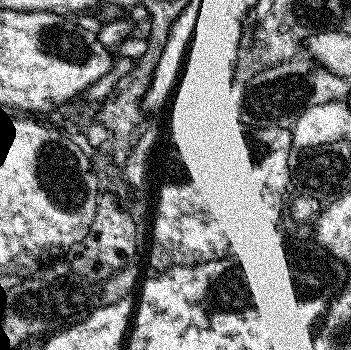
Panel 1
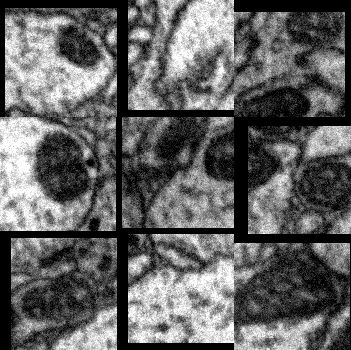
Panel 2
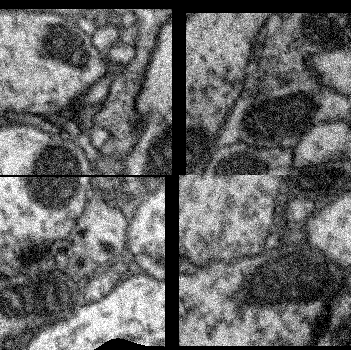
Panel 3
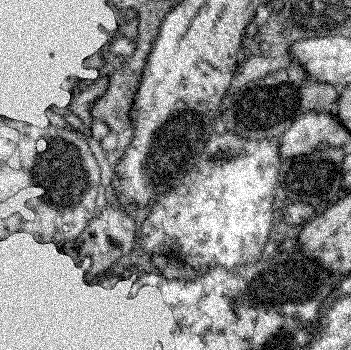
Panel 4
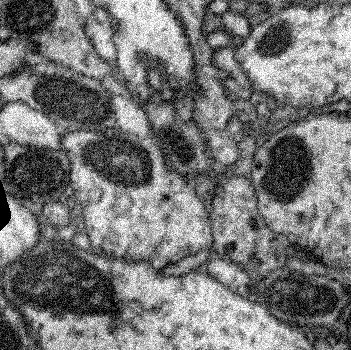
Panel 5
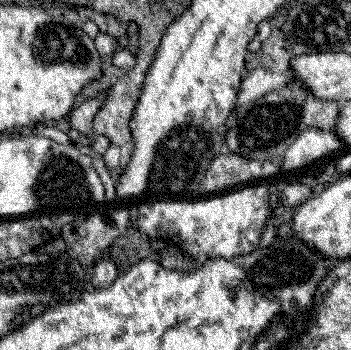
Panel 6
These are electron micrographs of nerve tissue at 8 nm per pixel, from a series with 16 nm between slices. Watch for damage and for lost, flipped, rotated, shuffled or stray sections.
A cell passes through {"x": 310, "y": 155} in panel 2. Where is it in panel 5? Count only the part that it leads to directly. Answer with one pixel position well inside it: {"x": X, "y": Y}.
{"x": 14, "y": 123}

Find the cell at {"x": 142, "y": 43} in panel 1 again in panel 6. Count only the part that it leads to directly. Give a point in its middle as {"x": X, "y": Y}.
{"x": 123, "y": 59}

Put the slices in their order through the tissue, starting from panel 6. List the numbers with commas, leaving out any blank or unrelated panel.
6, 4, 3, 1, 2, 5

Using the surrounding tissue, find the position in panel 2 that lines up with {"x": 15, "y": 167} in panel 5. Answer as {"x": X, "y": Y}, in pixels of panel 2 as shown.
{"x": 349, "y": 176}

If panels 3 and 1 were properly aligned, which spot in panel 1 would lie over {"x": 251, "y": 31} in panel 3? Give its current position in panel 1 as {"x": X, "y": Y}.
{"x": 241, "y": 13}

